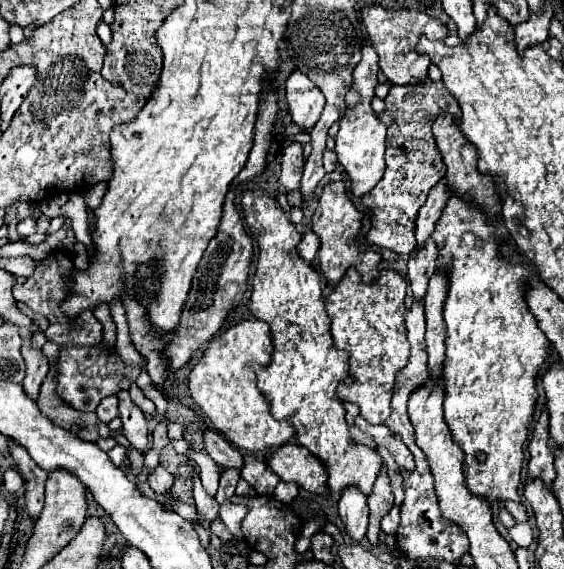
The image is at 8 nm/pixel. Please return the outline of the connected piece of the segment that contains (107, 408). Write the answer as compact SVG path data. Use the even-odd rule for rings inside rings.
M109 396L105 400L101 400L101 404L97 406L97 416L101 422L109 422L117 416L117 396Z

